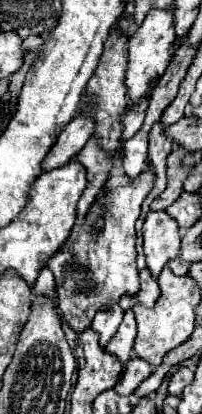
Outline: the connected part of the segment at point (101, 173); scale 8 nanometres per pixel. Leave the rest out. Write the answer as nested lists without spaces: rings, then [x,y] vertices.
[[[89,139],[87,145],[83,147],[83,151],[77,157],[79,157],[79,163],[83,167],[87,167],[87,189],[83,191],[83,195],[79,199],[79,205],[77,205],[77,215],[85,217],[89,207],[93,205],[95,197],[99,195],[107,175],[111,173],[111,169],[121,165],[123,151],[119,151],[115,155],[109,155],[103,149],[99,149],[95,139]]]

